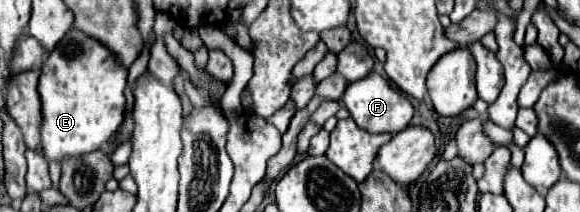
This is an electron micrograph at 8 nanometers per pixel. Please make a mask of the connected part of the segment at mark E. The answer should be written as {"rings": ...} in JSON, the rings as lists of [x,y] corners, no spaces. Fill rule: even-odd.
{"rings":[[[72,29],[68,35],[58,43],[58,47],[48,55],[42,65],[42,75],[38,83],[38,93],[42,101],[42,127],[40,127],[40,151],[48,161],[62,163],[68,157],[80,157],[92,151],[98,151],[122,125],[124,121],[124,87],[126,75],[114,55],[100,45],[98,41],[90,39],[88,35]]]}

